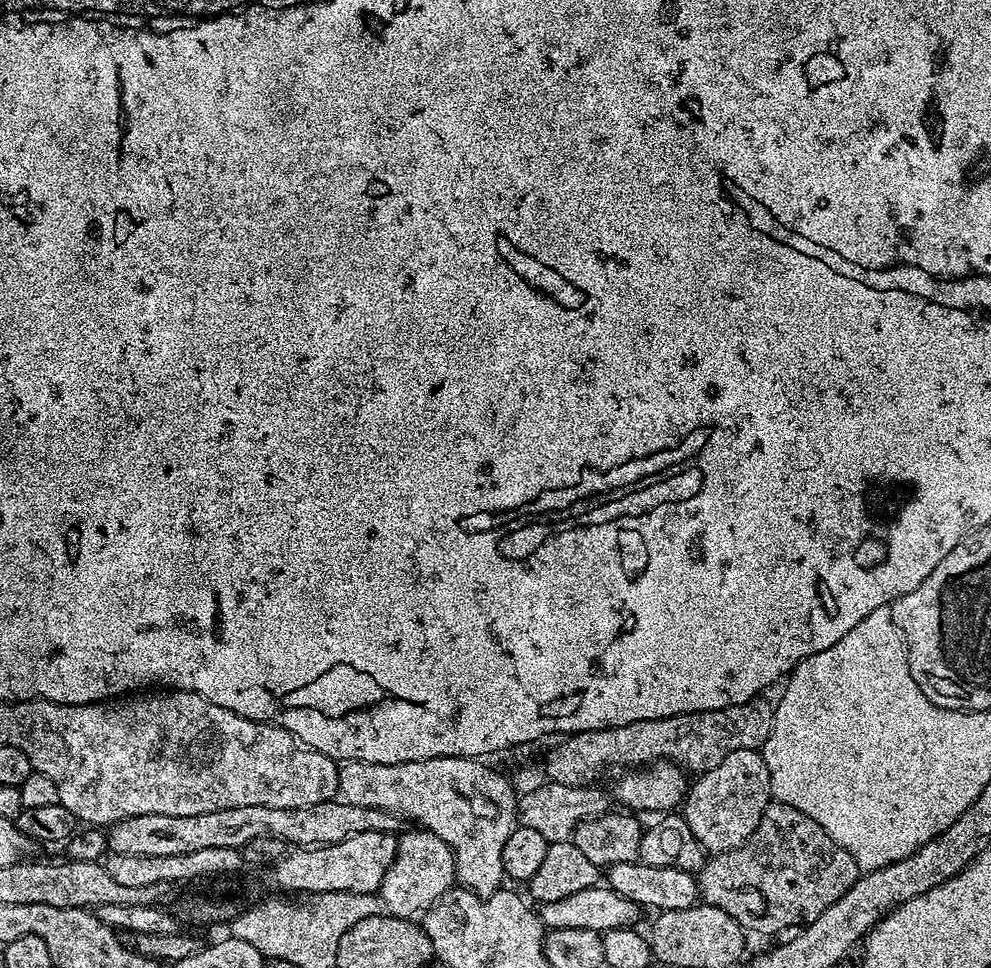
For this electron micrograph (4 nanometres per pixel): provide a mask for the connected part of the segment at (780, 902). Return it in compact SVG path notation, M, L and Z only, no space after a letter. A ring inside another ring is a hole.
M772 802L762 814L757 829L740 848L715 853L700 869L699 899L718 910L726 910L726 914L730 914L730 918L737 920L740 927L749 933L761 932L764 936L772 936L787 928L799 930L813 924L846 894L846 890L850 890L850 886L854 886L857 875L856 863L848 851L834 843L814 818L802 814L797 808Z

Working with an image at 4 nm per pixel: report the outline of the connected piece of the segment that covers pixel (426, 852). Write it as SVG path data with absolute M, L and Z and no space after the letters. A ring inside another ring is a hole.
M405 831L397 839L396 858L386 872L378 893L387 915L390 916L419 917L435 906L457 883L456 859L450 846L446 846L446 842L442 842L442 838L438 838L433 832L412 831L416 832Z

